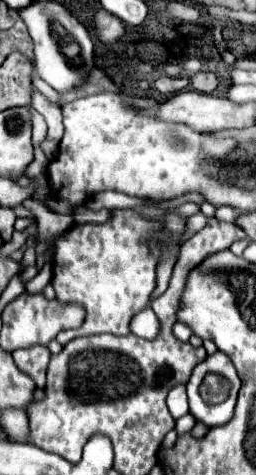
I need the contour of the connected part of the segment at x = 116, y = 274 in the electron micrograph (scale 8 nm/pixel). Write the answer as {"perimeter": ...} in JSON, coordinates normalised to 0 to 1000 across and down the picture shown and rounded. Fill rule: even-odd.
{"perimeter":[[[457,440],[441,444],[441,457],[418,469],[332,469],[332,474],[285,474],[254,491],[223,495],[215,503],[215,541],[207,541],[207,592],[199,600],[215,604],[223,629],[230,634],[301,634],[332,646],[340,663],[332,676],[309,693],[293,697],[238,697],[223,705],[223,718],[254,726],[277,714],[301,709],[348,709],[379,701],[434,701],[434,705],[504,705],[512,693],[512,672],[574,651],[590,642],[590,617],[605,608],[605,558],[621,549],[621,524],[605,512],[637,507],[656,516],[703,505],[703,491],[723,482],[723,457],[699,453],[652,453],[629,465],[566,461],[535,453],[512,440]],[[633,486],[656,486],[668,501],[633,493]]]}

